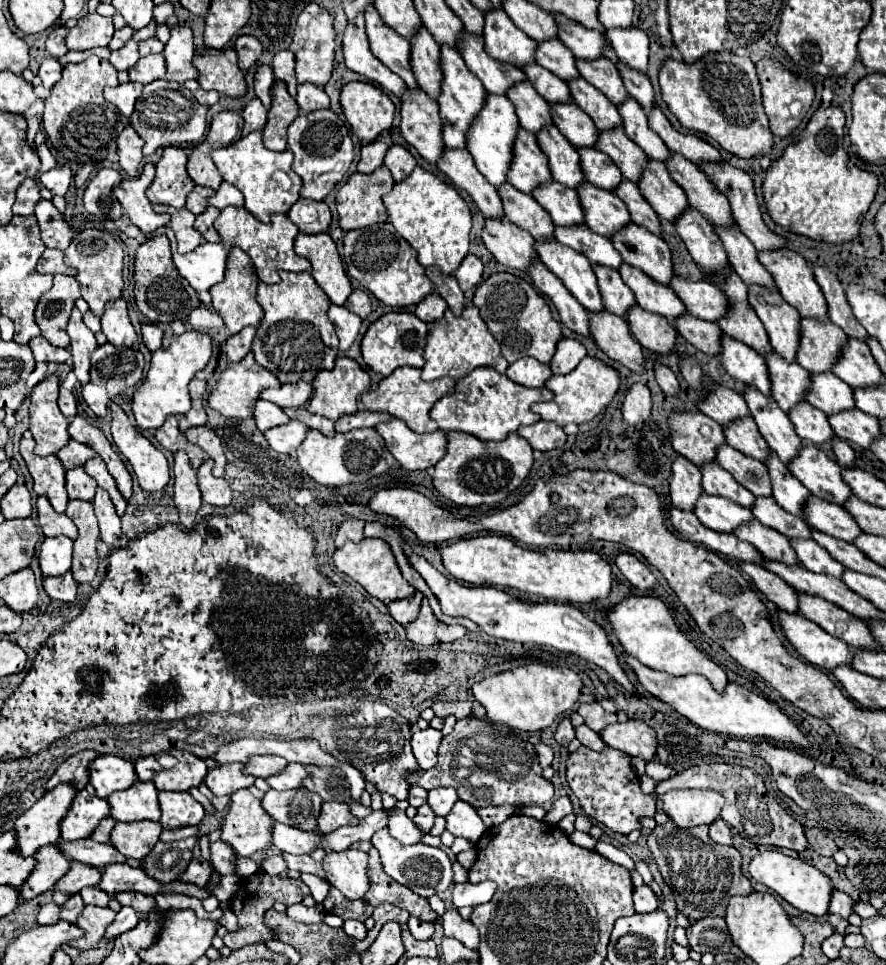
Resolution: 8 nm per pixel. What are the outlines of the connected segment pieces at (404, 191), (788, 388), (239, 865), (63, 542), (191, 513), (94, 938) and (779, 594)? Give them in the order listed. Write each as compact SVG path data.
M416 167L406 179L394 183L392 191L384 195L384 205L394 229L418 251L418 263L424 267L436 265L442 273L454 273L468 255L470 243L470 209L458 191L442 181L438 175Z
M770 351L764 355L770 383L772 383L772 399L780 405L782 411L790 411L798 401L806 399L806 387L808 387L808 371L800 367L798 363L788 363L786 359L780 359L776 351Z
M236 857L236 859L234 859L234 873L236 873L240 879L252 875L256 869L258 869L258 865L256 865L254 859L248 859L248 857Z
M64 535L54 539L44 539L40 545L38 561L44 577L64 575L66 571L70 571L72 565L72 539Z
M184 451L174 453L174 503L180 515L180 523L190 529L194 517L202 505L200 491L196 487L196 471L190 467L190 459Z
M86 905L80 913L80 917L76 919L76 925L84 931L84 937L70 941L70 947L76 949L94 949L102 939L104 939L104 931L106 925L112 923L112 919L116 917L116 913L110 907L96 907L96 905Z
M738 563L740 569L752 579L752 583L756 585L756 589L768 599L772 601L778 609L784 609L788 613L798 613L796 607L796 591L786 585L778 575L772 575L770 571L764 571L758 563Z

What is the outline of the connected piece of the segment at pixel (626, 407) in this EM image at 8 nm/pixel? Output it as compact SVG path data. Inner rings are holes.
M634 383L622 403L622 415L624 421L628 425L636 425L642 423L646 419L650 419L650 409L652 409L652 401L650 401L650 389L644 383Z

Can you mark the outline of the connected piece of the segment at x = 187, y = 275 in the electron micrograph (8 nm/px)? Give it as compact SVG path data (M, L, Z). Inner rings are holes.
M204 243L190 253L174 253L174 265L192 289L208 291L224 279L228 249L222 243Z

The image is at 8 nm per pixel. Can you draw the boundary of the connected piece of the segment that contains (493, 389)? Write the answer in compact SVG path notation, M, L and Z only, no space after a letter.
M476 367L472 373L456 381L452 393L434 403L430 409L430 419L434 419L442 431L462 431L482 441L500 441L508 433L514 433L520 425L532 425L540 421L540 417L530 411L530 405L544 401L543 391L508 381L506 375L500 375L490 367Z

